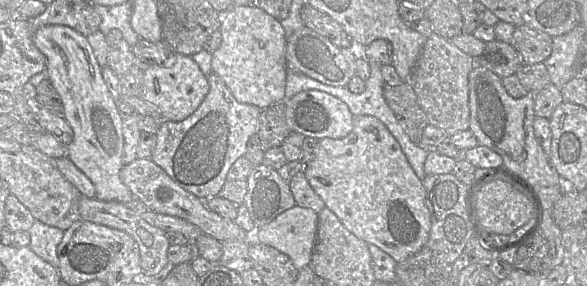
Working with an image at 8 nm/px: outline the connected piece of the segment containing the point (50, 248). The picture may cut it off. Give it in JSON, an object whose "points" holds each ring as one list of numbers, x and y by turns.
{"points":[[35,219,29,230,31,250,55,268,59,267,57,247,63,239,64,232,54,226,46,225,40,220]]}

